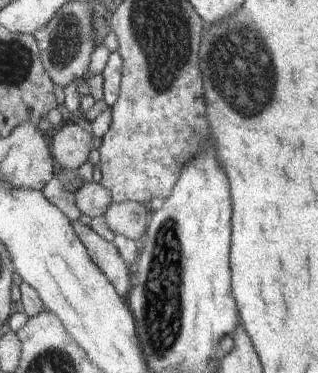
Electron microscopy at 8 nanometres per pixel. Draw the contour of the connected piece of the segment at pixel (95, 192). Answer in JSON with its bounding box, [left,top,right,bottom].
[74,183,112,218]

